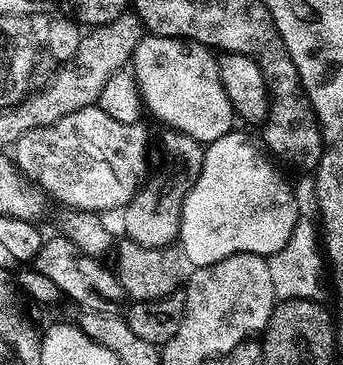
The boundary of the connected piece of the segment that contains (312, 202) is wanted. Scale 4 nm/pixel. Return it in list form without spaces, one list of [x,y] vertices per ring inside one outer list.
[[[303,175],[298,182],[294,182],[298,218],[293,233],[287,242],[278,251],[268,258],[271,267],[271,287],[275,287],[278,300],[291,298],[307,298],[318,300],[323,289],[323,257],[319,247],[320,207],[318,205],[316,178]]]

